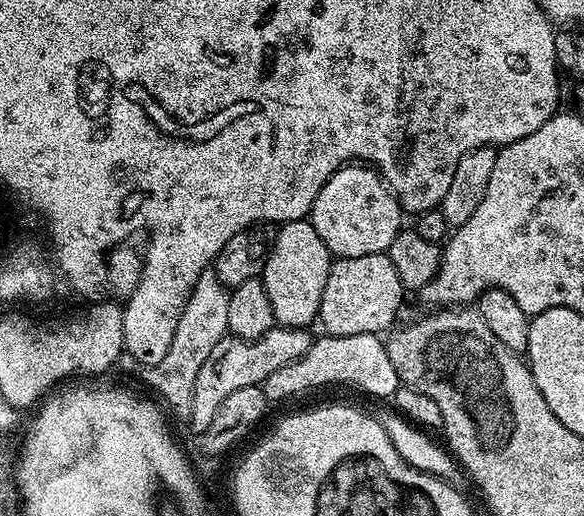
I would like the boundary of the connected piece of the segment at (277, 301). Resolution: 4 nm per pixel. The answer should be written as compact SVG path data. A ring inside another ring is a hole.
M308 219L287 220L276 229L273 247L269 249L259 279L265 285L274 321L280 327L308 329L309 323L320 317L323 286L327 286L327 274L332 265L333 260L327 246L323 246L323 238L315 234L315 226Z

